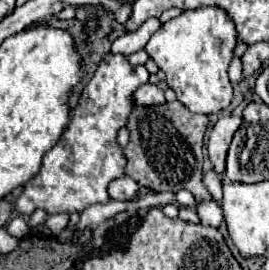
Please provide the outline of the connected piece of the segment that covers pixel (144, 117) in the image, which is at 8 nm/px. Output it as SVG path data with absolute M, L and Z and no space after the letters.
M163 103L153 107L135 105L129 119L129 143L123 149L127 159L125 175L135 179L141 189L149 191L179 191L187 189L199 199L211 199L201 181L203 173L203 135L207 129L207 115L191 113L183 103Z

